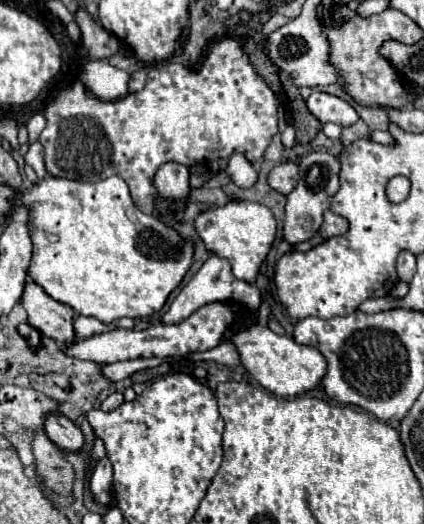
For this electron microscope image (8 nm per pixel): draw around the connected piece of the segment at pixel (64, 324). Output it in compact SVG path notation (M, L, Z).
M25 283L21 303L27 311L27 323L41 335L51 337L61 345L69 345L75 339L75 333L71 329L71 317L75 311L69 305L51 299L35 283Z

